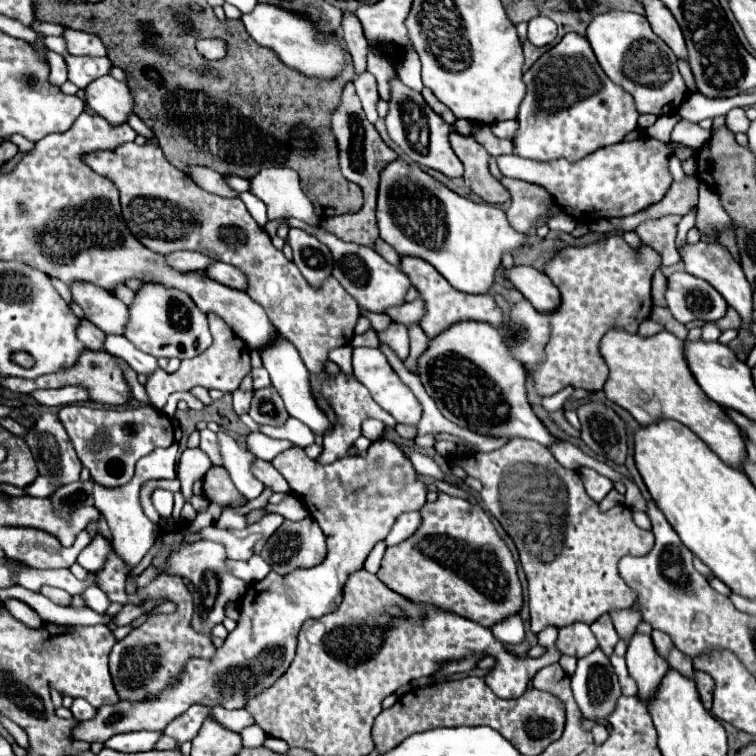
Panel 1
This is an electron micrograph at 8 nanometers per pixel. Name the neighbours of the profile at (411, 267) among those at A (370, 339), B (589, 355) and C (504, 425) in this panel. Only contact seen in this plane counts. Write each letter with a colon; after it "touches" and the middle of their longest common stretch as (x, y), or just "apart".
A: apart
B: touches (504, 320)
C: touches (465, 320)

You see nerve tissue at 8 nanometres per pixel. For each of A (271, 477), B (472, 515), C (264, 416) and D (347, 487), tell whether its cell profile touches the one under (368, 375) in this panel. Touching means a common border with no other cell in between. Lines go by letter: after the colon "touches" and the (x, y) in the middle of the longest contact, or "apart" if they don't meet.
A: apart
B: apart
C: apart
D: apart

